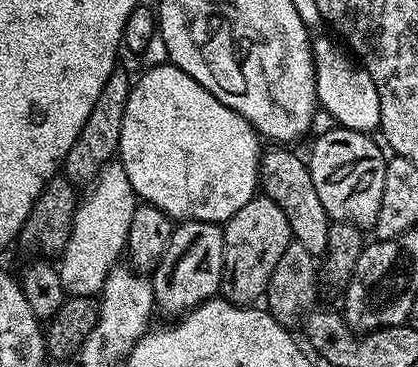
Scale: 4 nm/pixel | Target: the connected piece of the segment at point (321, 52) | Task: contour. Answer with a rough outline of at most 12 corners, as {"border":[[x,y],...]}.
{"border":[[329,38],[312,39],[320,109],[342,130],[380,127],[375,80]]}

